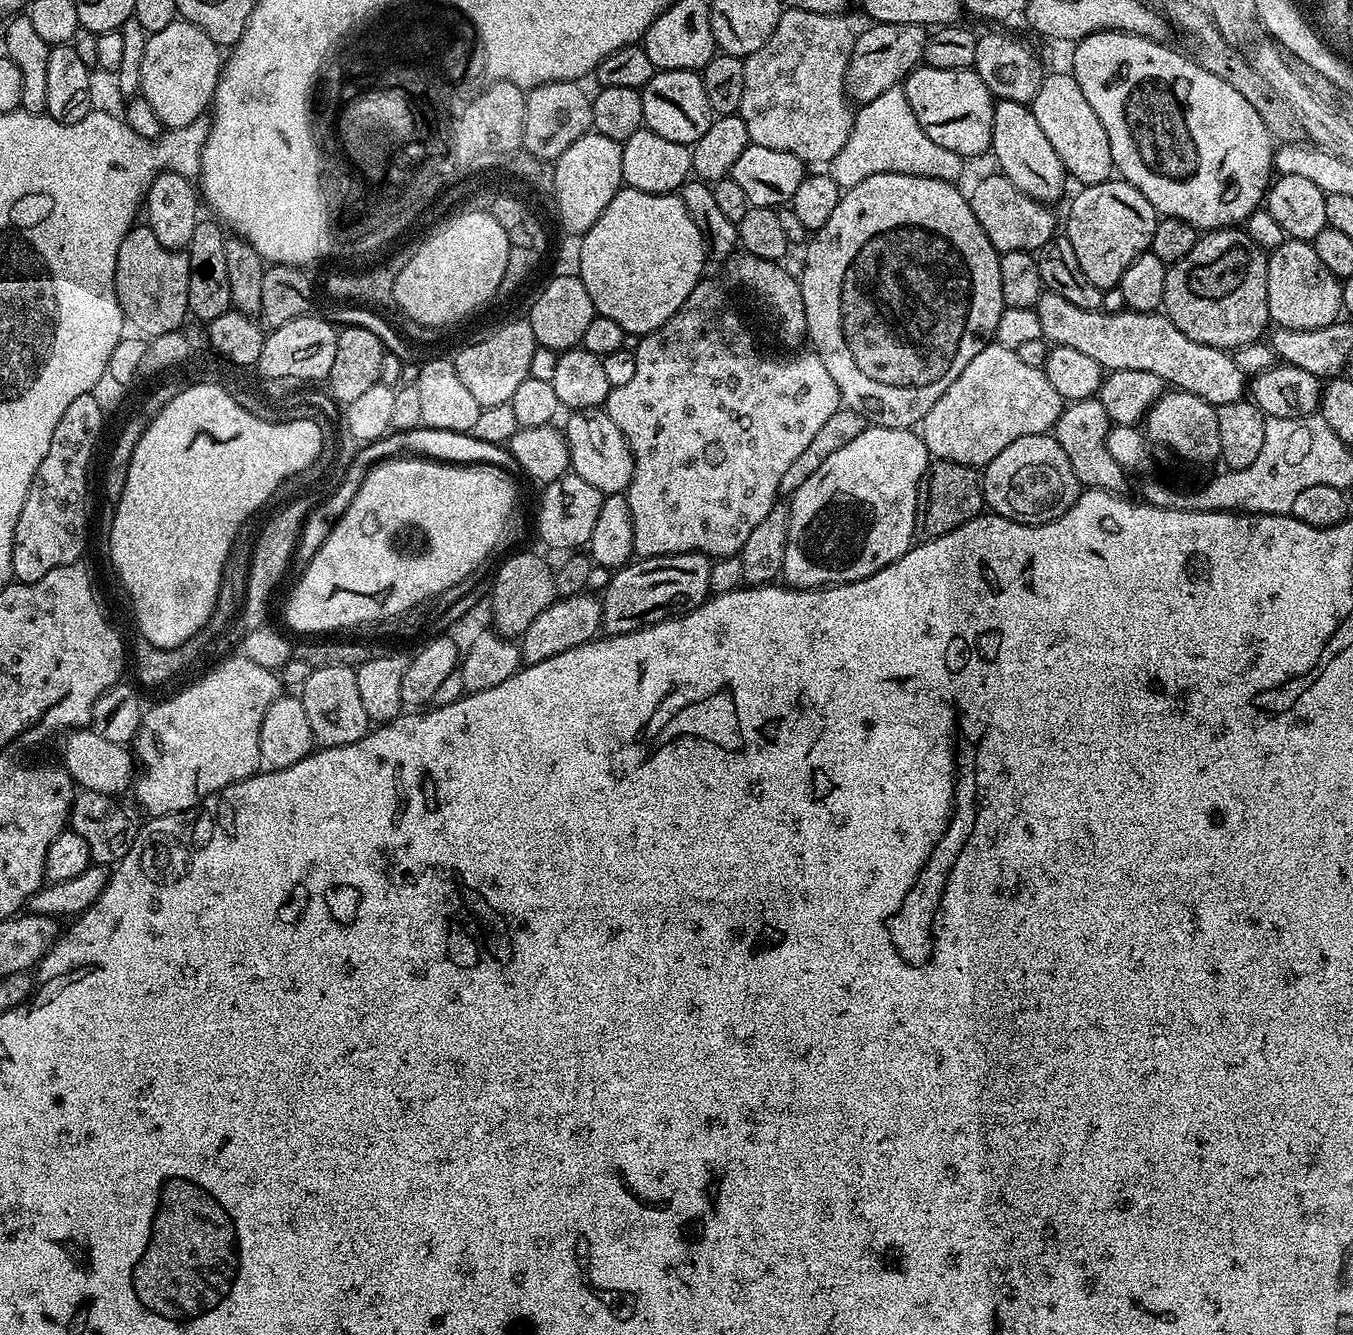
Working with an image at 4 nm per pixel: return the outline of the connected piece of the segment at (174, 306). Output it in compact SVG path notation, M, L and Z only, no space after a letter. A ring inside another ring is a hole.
M134 226L122 238L122 246L118 246L118 262L116 263L116 297L124 319L132 324L137 333L144 338L153 338L181 327L189 319L187 295L190 294L190 262L187 251L173 250L162 246L158 238L154 238L154 230L146 226Z

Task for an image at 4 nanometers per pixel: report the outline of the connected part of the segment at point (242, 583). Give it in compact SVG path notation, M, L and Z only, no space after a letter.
M241 530L232 543L232 552L222 574L220 583L220 597L216 599L216 608L198 636L191 636L184 644L177 648L156 648L151 642L143 638L137 639L136 644L136 676L144 684L164 684L172 680L183 668L188 668L200 656L204 648L204 640L211 638L215 632L220 632L228 623L232 624L237 619L244 604L244 595L247 588L248 564L251 562L250 538L247 531Z

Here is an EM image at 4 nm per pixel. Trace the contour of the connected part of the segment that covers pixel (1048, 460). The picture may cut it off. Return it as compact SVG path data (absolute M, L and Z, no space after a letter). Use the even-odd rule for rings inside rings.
M1055 435L1027 436L1010 442L998 458L982 469L984 503L995 515L1019 524L1045 524L1056 520L1080 496L1082 485L1066 458L1066 450L1058 446Z

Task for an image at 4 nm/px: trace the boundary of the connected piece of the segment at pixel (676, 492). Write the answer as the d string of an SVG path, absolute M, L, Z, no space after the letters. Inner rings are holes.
M709 278L701 279L700 283L690 290L690 298L682 302L682 306L658 330L647 332L639 337L634 351L638 367L634 370L633 378L624 385L611 389L602 405L607 412L610 422L622 430L626 442L634 458L634 474L627 490L630 502L630 518L634 526L633 553L637 557L646 556L677 556L683 552L701 552L709 558L734 556L739 553L741 546L750 538L754 526L770 514L770 510L778 502L781 495L780 479L786 474L787 468L794 463L794 458L806 450L806 446L814 439L814 433L825 424L842 406L838 386L834 386L834 378L826 374L826 366L811 351L805 350L797 356L767 356L760 352L756 340L752 337L750 329L744 325L744 320L732 309L728 296L720 284L715 284Z

